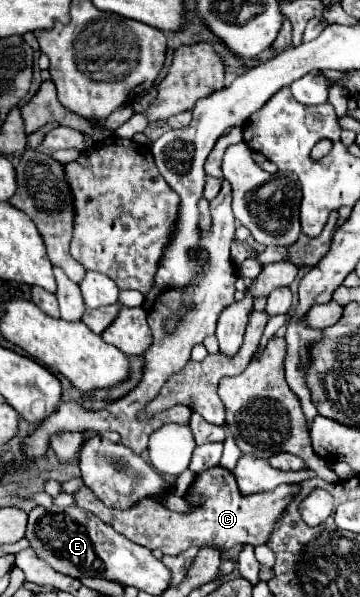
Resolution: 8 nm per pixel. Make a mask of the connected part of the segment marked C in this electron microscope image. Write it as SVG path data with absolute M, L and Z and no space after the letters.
M217 466L209 468L203 474L199 474L193 482L193 490L205 496L205 504L199 508L193 508L191 514L177 514L167 510L163 504L157 500L143 500L143 504L135 504L135 508L129 510L117 510L117 508L107 508L95 500L95 494L87 488L81 486L73 498L77 508L85 508L93 512L97 518L101 518L105 524L111 524L119 534L129 538L131 542L145 546L149 550L161 550L163 554L179 554L183 548L189 546L219 546L225 552L233 548L235 544L267 544L271 538L271 532L275 528L275 522L283 516L295 494L299 494L299 484L283 484L271 492L261 492L261 494L251 494L251 496L241 496L235 476Z

